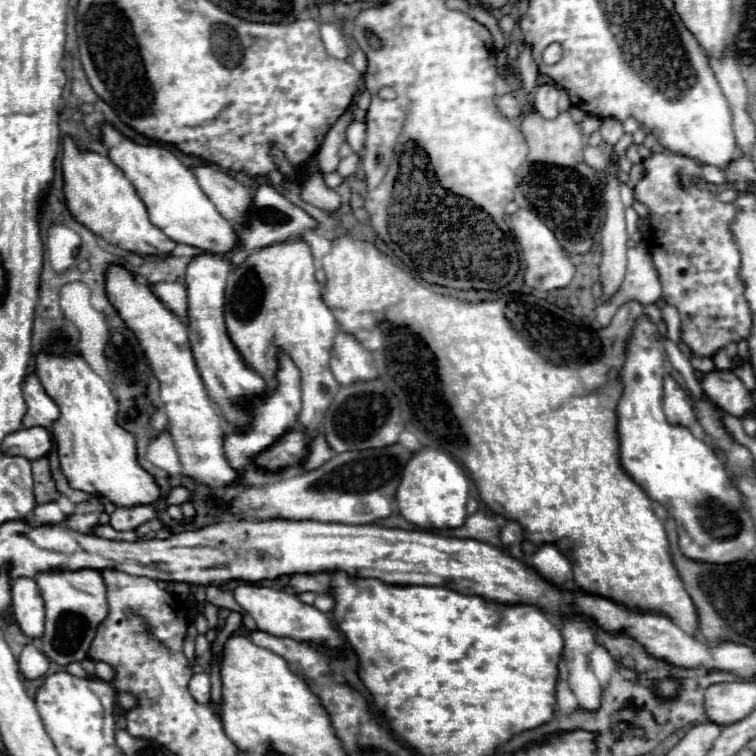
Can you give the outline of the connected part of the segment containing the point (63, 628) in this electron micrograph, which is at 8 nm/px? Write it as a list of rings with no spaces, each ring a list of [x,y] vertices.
[[[64,571],[36,575],[42,599],[46,603],[46,631],[42,635],[42,651],[50,661],[68,665],[82,661],[96,635],[98,625],[106,619],[106,583],[98,571]]]

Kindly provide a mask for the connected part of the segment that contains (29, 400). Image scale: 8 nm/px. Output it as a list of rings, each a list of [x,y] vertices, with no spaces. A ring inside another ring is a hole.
[[[28,375],[24,381],[24,401],[26,401],[26,415],[22,419],[22,427],[50,429],[52,423],[60,417],[56,403],[44,393],[36,375]]]

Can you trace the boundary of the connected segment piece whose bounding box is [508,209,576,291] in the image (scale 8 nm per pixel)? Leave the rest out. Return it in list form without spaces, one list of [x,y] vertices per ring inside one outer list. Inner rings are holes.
[[[518,209],[514,215],[510,215],[508,223],[510,223],[510,229],[512,229],[514,237],[518,239],[520,247],[522,247],[524,265],[526,265],[526,269],[524,269],[526,285],[530,285],[532,289],[540,289],[540,291],[552,291],[552,289],[566,287],[572,281],[576,269],[574,269],[570,257],[562,251],[554,233],[540,221],[536,211]]]

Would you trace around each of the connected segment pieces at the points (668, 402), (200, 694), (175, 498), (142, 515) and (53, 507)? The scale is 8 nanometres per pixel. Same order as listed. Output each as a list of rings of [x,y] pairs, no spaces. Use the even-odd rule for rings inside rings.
[[[670,375],[664,379],[664,413],[672,425],[690,427],[694,423],[694,409],[688,393],[682,391]]]
[[[194,673],[188,689],[190,689],[190,695],[198,703],[208,703],[210,701],[210,677],[208,677],[208,673]]]
[[[179,486],[169,491],[165,498],[165,502],[167,505],[181,505],[182,503],[189,501],[192,494],[193,493],[186,488]]]
[[[136,505],[130,509],[116,509],[110,515],[110,527],[114,527],[116,531],[130,531],[130,529],[136,529],[140,523],[150,521],[154,517],[156,517],[154,507]]]
[[[56,503],[38,505],[38,507],[32,511],[34,525],[40,525],[40,523],[60,523],[60,521],[66,521],[68,517],[70,517],[70,515],[68,515],[68,513],[62,513]]]

